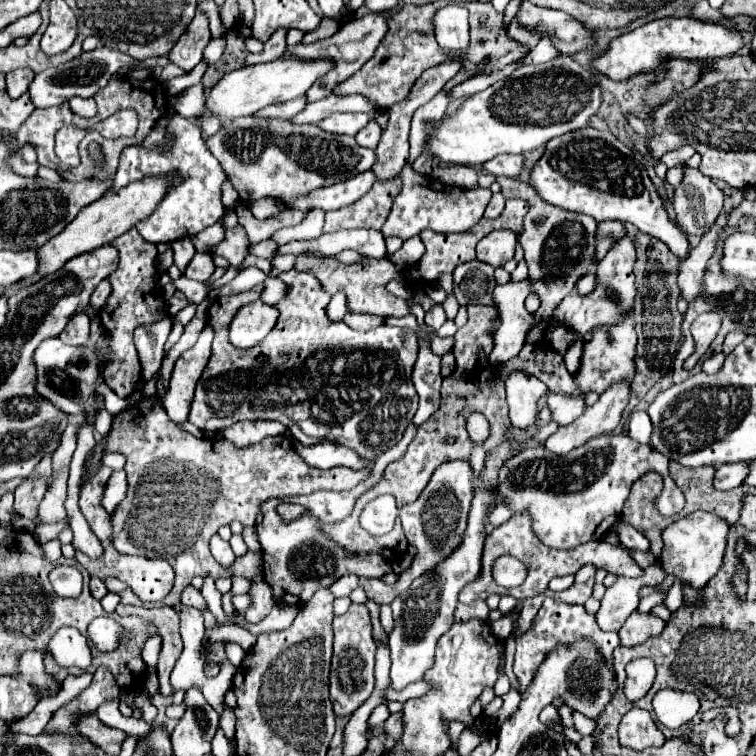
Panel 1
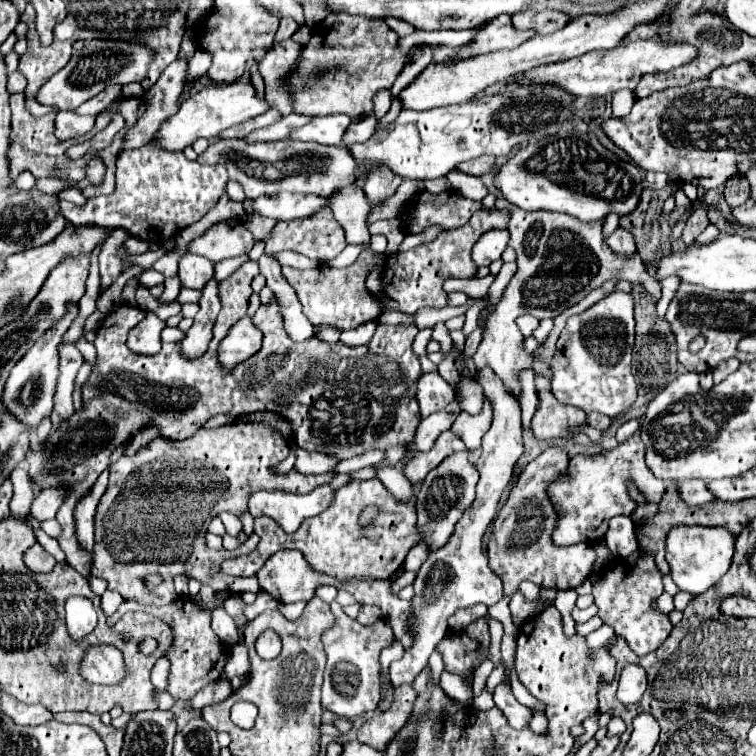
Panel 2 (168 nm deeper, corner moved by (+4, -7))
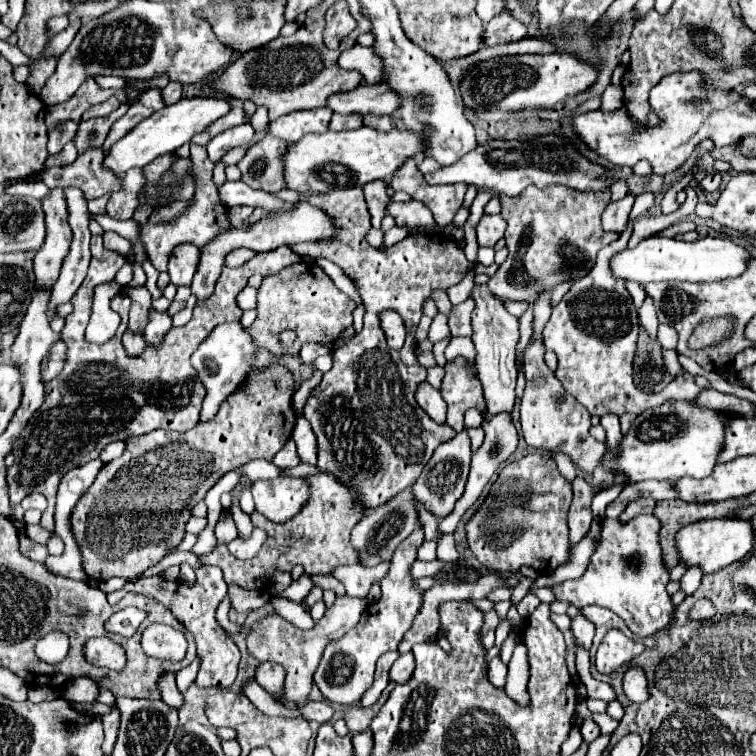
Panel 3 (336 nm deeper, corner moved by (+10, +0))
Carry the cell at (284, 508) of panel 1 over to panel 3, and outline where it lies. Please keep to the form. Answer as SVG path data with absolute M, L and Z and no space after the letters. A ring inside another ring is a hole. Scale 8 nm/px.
M332 474L308 476L310 482L310 500L308 504L288 522L274 524L262 514L252 514L252 524L256 528L264 528L268 538L252 560L236 560L226 544L214 548L210 554L200 556L200 564L214 564L222 568L226 584L238 584L242 588L256 588L256 584L266 584L268 576L280 568L290 572L294 566L302 566L306 574L332 574L338 566L344 564L360 564L360 556L356 556L356 548L350 544L350 532L356 526L356 520L364 518L366 506L360 500L360 494L338 482Z

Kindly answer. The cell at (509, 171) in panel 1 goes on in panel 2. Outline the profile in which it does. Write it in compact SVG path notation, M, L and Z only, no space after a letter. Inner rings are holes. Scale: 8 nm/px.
M480 155L476 159L470 159L470 161L462 161L458 163L458 171L464 171L468 175L484 175L484 173L492 173L496 165L496 159L492 155Z

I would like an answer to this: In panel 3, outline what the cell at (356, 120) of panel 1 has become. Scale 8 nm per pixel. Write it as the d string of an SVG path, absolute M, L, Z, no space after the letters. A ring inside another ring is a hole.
M314 108L314 110L298 110L288 116L282 116L274 122L270 122L270 132L276 138L282 138L286 142L296 142L304 138L306 134L320 134L328 132L328 124L334 112L330 108Z

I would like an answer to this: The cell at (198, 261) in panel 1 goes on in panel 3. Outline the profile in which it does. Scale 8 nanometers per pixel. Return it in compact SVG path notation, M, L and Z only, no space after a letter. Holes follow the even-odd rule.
M194 244L176 246L168 262L170 282L176 286L190 286L192 276L196 274L198 262L200 262L200 250Z

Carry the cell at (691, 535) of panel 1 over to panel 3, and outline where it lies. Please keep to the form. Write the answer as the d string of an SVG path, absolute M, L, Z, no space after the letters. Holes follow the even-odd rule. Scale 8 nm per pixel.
M708 518L688 524L676 532L676 550L680 552L680 562L686 568L700 568L702 574L712 574L728 564L742 560L754 544L752 524L742 518Z

